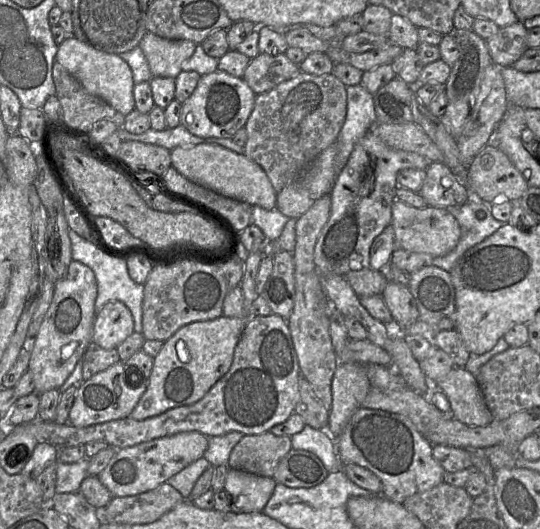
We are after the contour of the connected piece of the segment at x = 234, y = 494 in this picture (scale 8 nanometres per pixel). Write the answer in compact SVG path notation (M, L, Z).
M228 468L223 490L231 497L232 512L262 512L276 484L273 477Z

